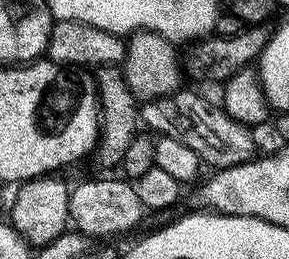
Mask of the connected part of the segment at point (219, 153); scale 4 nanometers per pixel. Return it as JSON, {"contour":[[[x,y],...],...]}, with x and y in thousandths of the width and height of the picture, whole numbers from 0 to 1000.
{"contour":[[[626,347],[581,371],[543,371],[536,386],[502,386],[481,405],[481,475],[516,494],[540,525],[602,533],[671,579],[685,610],[723,653],[792,649],[851,629],[889,598],[875,498],[837,471],[810,471],[758,398],[730,402],[706,371],[678,355]]]}

